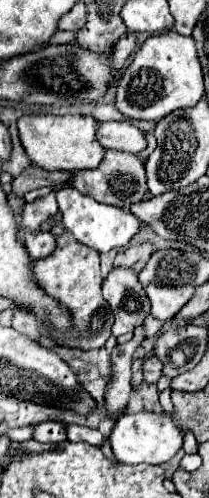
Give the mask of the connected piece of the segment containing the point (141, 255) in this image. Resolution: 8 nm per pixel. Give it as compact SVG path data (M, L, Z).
M142 243L142 245L134 245L134 247L126 247L122 249L118 255L116 255L116 261L114 265L128 265L128 267L134 267L138 271L142 271L142 267L148 263L150 255L154 253L154 245L152 243Z

